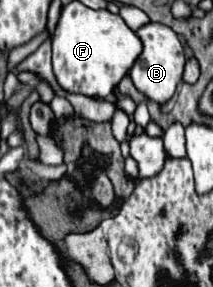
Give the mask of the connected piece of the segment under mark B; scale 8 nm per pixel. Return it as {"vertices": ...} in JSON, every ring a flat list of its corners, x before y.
{"vertices":[[161,23,143,25,141,29,137,29,137,37,143,43,143,53,135,61,135,69,131,69,131,81,135,75,133,85,143,95,147,95,155,103,165,103,173,97,177,85,183,81,183,67,185,67,183,45,181,45,177,33,173,33,173,29,169,29,167,25,161,25]]}

